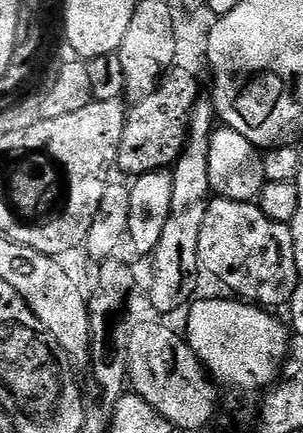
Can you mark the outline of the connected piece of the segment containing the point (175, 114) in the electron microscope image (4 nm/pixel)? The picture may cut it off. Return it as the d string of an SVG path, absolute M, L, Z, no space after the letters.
M171 68L159 81L156 91L152 91L152 95L148 95L144 100L137 102L129 110L124 135L120 139L120 147L118 148L116 169L119 174L121 172L127 173L127 178L133 179L152 171L170 169L182 153L182 148L186 145L186 137L190 134L190 117L194 114L194 104L200 99L200 93L198 93L197 79L188 70L178 68Z

